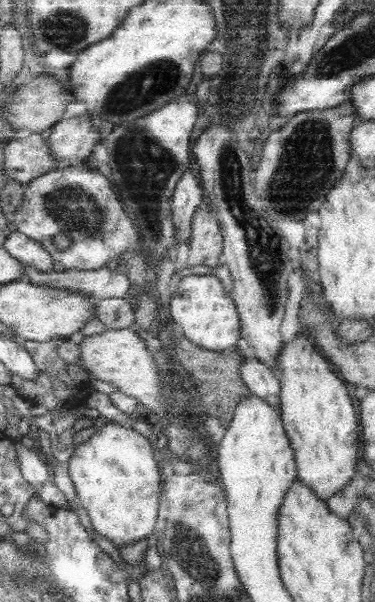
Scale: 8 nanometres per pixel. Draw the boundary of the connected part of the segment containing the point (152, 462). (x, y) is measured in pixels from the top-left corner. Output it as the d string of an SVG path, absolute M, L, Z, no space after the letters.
M109 421L103 427L96 428L94 435L85 443L74 446L67 464L68 474L77 494L76 504L87 510L93 529L99 535L107 537L114 545L127 545L133 542L142 544L147 536L155 533L162 486L162 466L157 449L149 443L148 437L143 437L133 429L125 429L117 422Z

